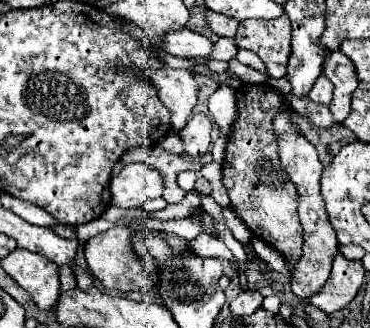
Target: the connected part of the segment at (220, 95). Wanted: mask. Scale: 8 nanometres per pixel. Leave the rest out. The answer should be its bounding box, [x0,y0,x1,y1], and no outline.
[209,87,237,135]

